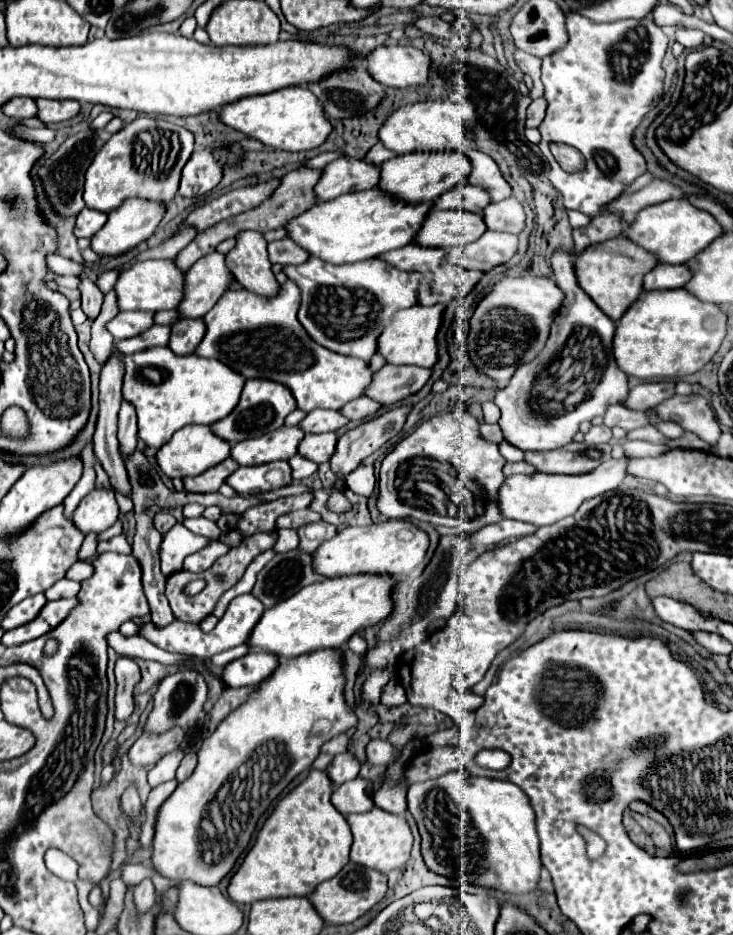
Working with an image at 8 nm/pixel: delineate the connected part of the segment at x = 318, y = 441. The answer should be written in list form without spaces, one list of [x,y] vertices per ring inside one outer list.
[[[334,432],[306,434],[298,446],[298,454],[316,462],[316,464],[322,464],[322,462],[330,460],[330,456],[334,454],[334,446],[336,446],[336,434]]]

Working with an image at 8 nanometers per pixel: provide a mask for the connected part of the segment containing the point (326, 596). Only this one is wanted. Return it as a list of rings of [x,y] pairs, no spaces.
[[[342,576],[326,578],[310,584],[292,598],[264,610],[260,622],[248,638],[248,648],[256,652],[270,652],[278,658],[294,658],[320,648],[338,648],[350,640],[352,634],[380,622],[392,612],[390,592],[394,578],[388,576]]]

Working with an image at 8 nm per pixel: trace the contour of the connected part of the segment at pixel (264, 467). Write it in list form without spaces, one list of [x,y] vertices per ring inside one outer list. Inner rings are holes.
[[[268,462],[268,464],[260,464],[260,466],[240,466],[232,476],[228,476],[226,484],[230,488],[234,488],[238,494],[270,492],[270,490],[278,488],[278,484],[272,484],[268,480],[268,474],[272,470],[282,472],[282,486],[288,486],[292,482],[288,462]]]

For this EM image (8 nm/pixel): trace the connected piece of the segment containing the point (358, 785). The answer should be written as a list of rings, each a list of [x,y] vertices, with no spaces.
[[[354,778],[350,782],[340,784],[334,790],[332,804],[344,816],[354,814],[354,812],[366,812],[366,804],[368,804],[368,810],[374,806],[374,802],[370,798],[370,792],[368,792],[368,802],[366,802],[366,791],[373,791],[373,783],[364,780],[364,778]]]

